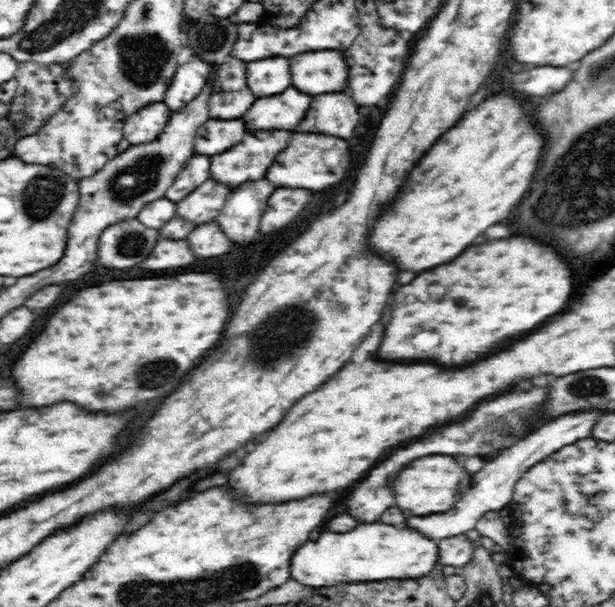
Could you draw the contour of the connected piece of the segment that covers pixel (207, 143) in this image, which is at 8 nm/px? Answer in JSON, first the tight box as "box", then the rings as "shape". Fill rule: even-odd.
{"box":[195,121,245,155],"shape":[[[207,121],[203,129],[199,129],[195,139],[195,151],[201,155],[217,155],[233,145],[237,145],[243,137],[245,125],[243,121]]]}

